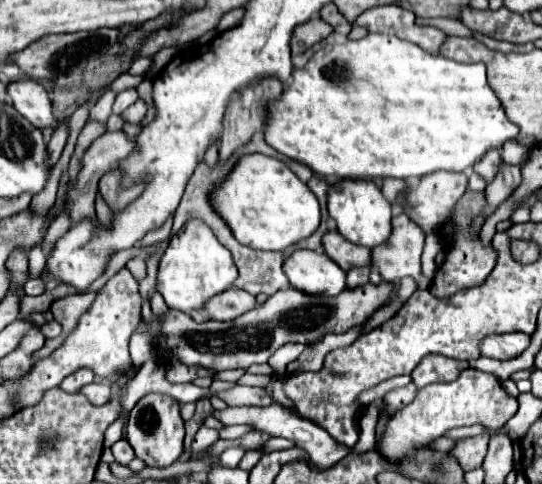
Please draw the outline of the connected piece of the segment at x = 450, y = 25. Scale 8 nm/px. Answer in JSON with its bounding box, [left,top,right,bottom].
[415,18,471,36]

